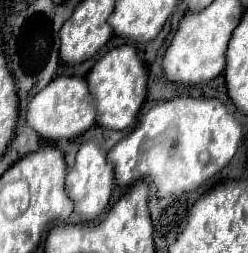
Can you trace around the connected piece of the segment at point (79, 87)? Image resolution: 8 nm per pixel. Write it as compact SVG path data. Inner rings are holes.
M60 76L46 86L46 90L40 90L28 104L28 126L34 128L42 138L46 140L68 140L74 136L84 134L88 128L94 126L96 118L96 106L92 100L92 94L88 90L88 84L80 76Z

